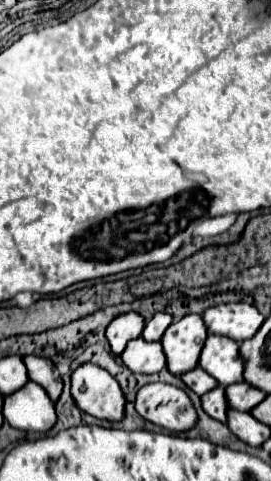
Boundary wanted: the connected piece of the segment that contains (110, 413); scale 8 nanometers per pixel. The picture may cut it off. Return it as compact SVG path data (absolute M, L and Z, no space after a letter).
M85 363L71 375L71 395L93 417L107 421L121 421L125 417L125 395L119 383L99 365Z

